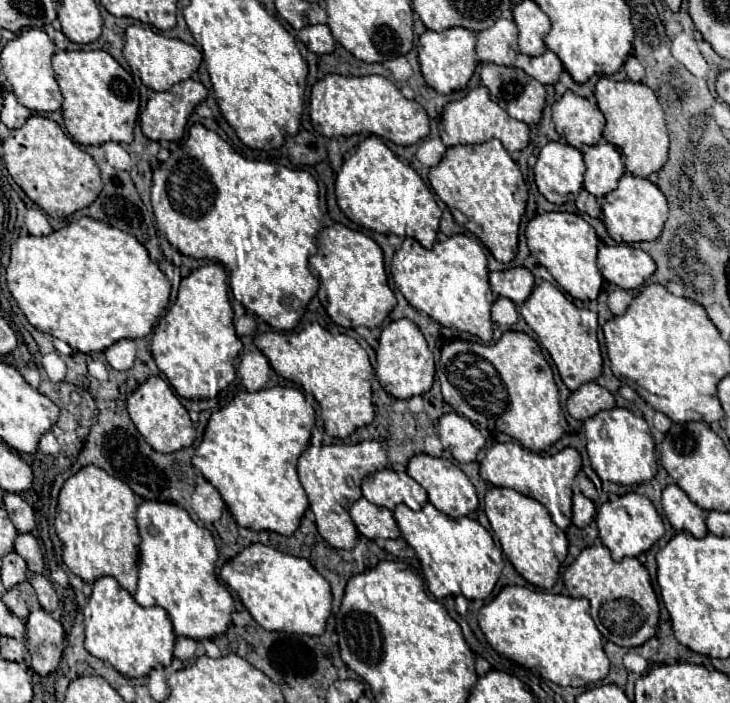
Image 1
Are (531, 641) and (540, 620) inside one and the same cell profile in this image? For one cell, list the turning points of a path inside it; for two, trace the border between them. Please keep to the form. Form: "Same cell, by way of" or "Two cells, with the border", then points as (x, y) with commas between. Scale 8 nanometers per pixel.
Same cell, by way of (545, 633)

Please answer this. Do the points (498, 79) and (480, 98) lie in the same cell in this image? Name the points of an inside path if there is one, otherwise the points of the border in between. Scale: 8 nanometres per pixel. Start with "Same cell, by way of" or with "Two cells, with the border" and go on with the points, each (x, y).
Two cells, with the border (481, 84), (488, 88), (492, 101), (502, 107), (504, 111), (507, 111), (510, 117), (518, 119), (518, 121), (524, 121), (524, 123), (533, 128)

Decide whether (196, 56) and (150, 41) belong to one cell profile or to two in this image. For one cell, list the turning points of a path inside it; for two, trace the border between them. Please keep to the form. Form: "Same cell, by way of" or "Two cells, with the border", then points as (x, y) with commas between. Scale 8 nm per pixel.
Same cell, by way of (186, 49)

